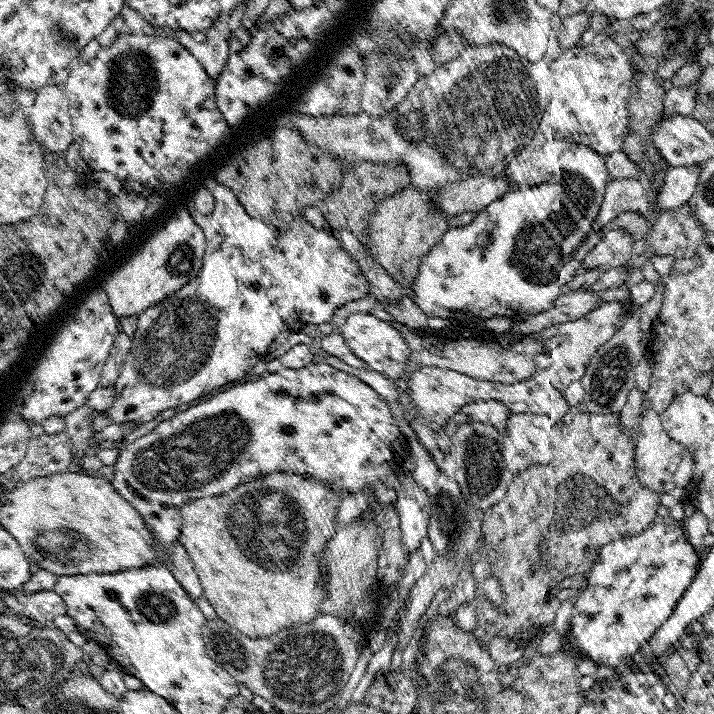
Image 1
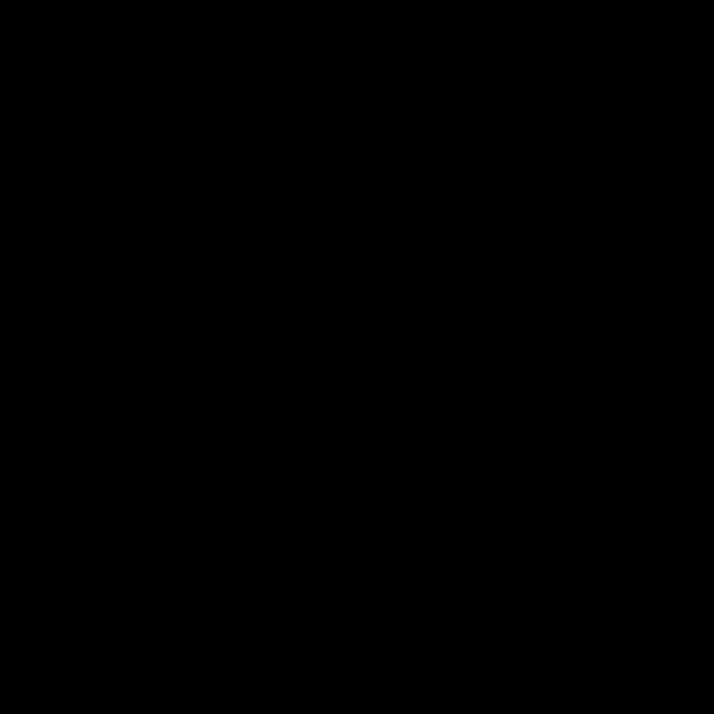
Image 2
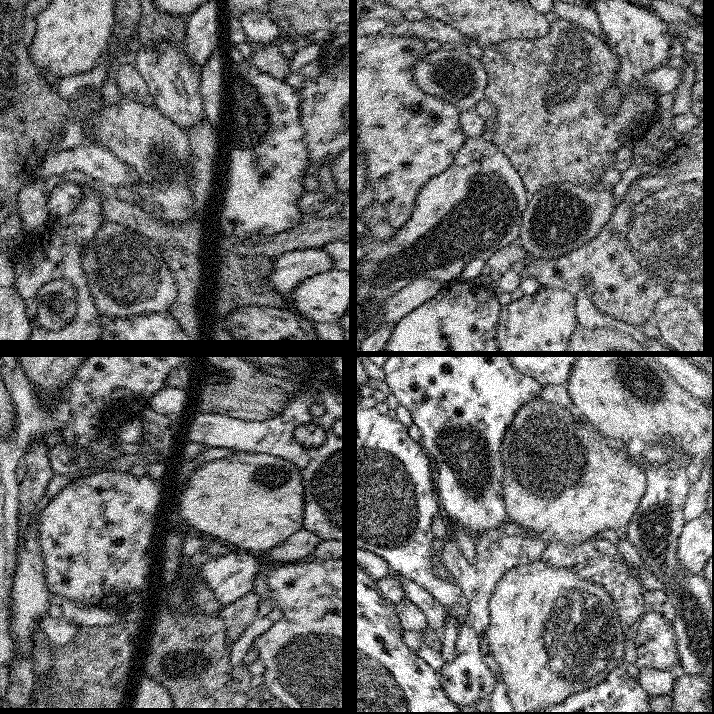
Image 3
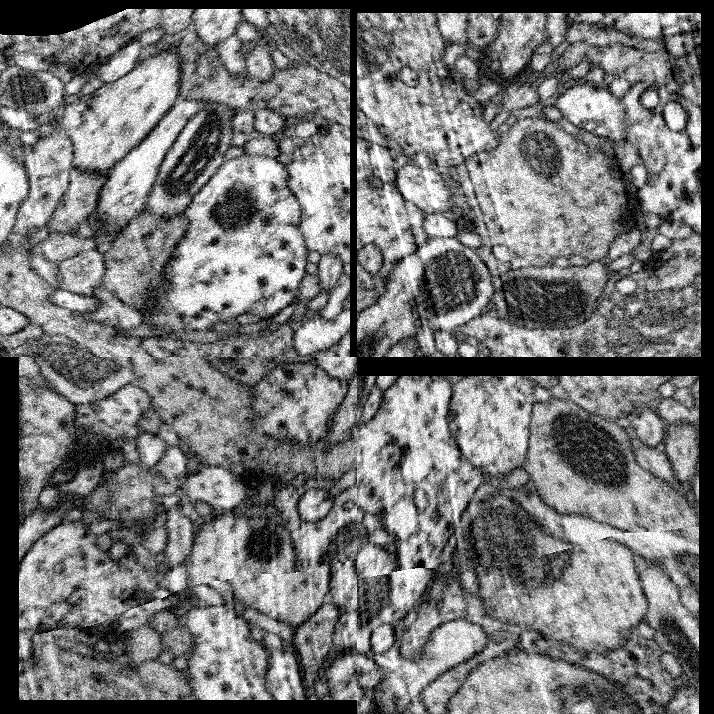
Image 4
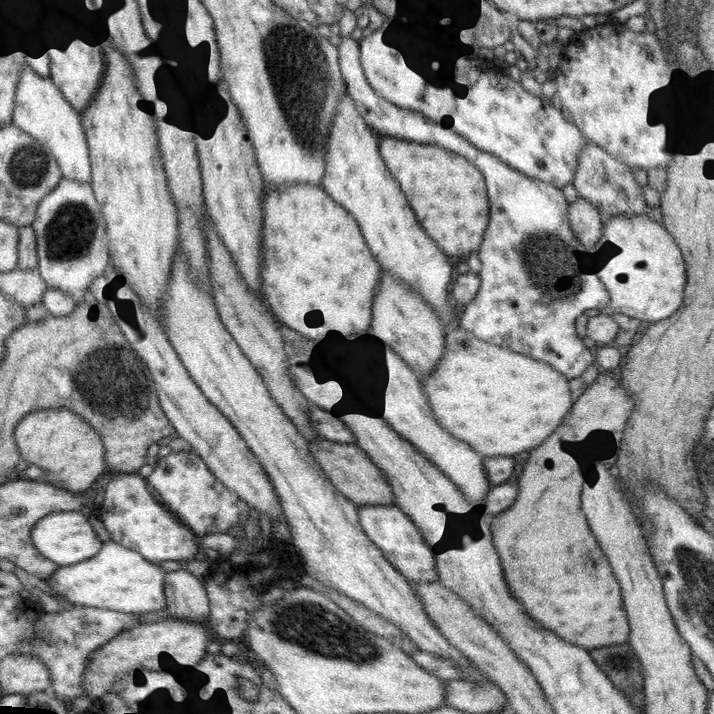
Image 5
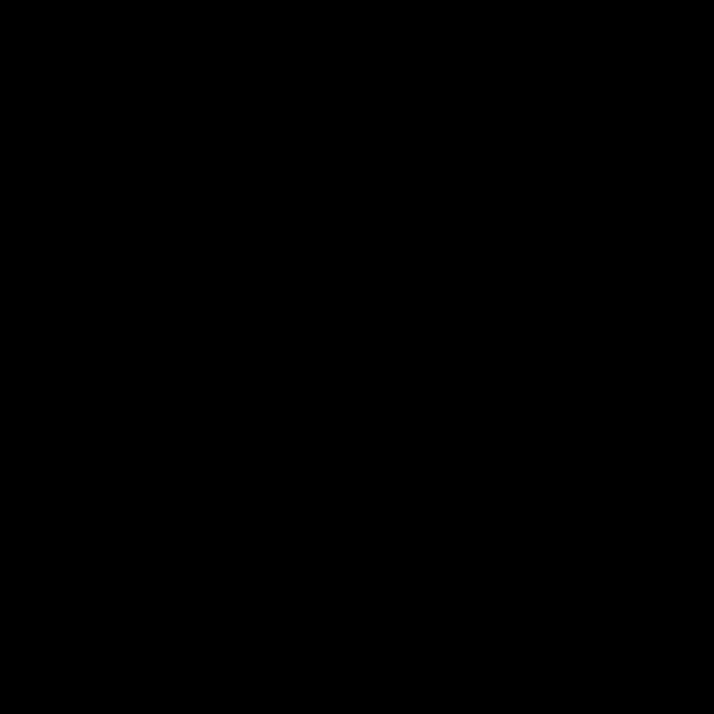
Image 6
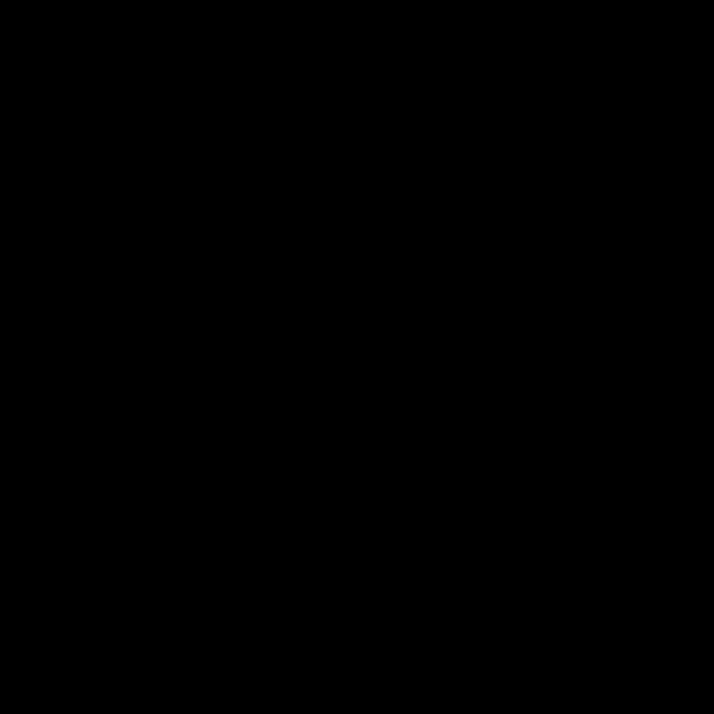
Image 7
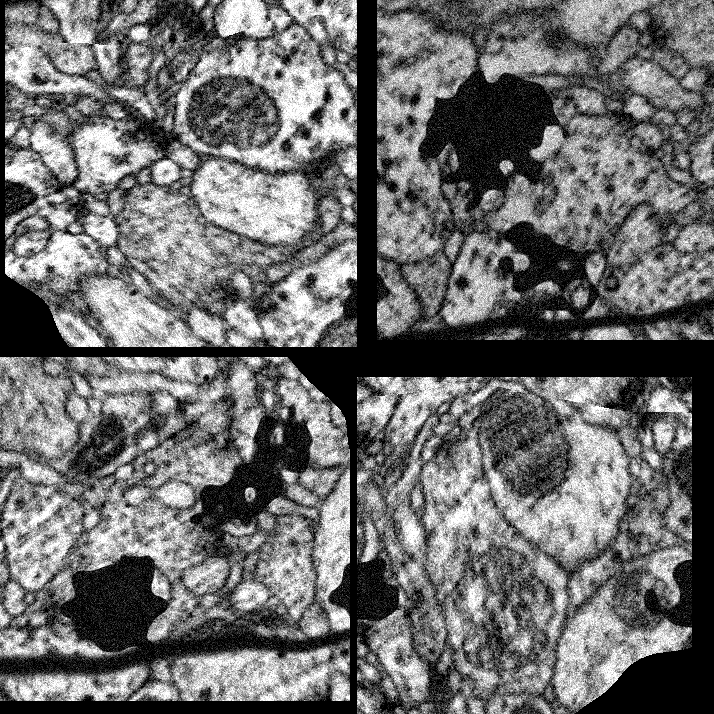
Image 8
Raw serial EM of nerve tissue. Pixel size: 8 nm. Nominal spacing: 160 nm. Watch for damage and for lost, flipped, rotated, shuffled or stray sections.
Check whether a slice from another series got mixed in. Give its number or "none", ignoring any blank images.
5

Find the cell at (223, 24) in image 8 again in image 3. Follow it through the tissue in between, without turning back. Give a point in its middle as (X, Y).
(322, 300)

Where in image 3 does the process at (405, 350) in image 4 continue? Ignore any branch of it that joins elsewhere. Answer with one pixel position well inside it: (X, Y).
(421, 291)

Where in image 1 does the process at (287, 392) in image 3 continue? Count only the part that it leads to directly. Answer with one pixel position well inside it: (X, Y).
(267, 183)

